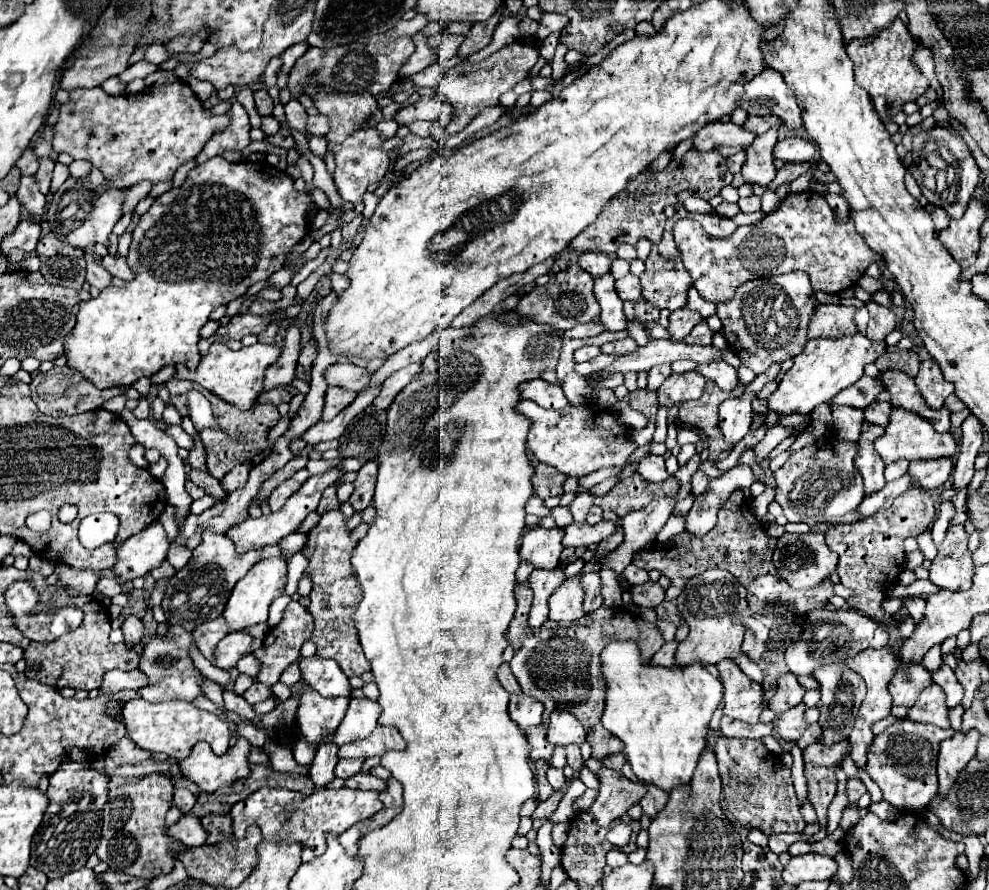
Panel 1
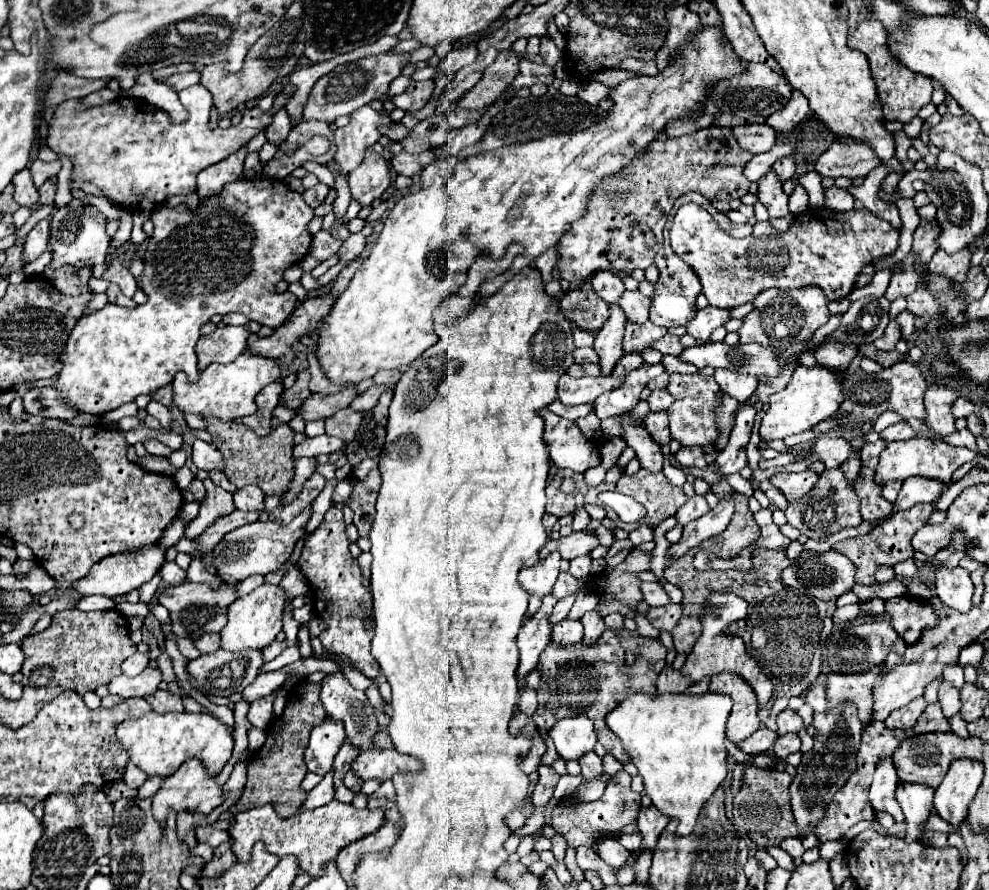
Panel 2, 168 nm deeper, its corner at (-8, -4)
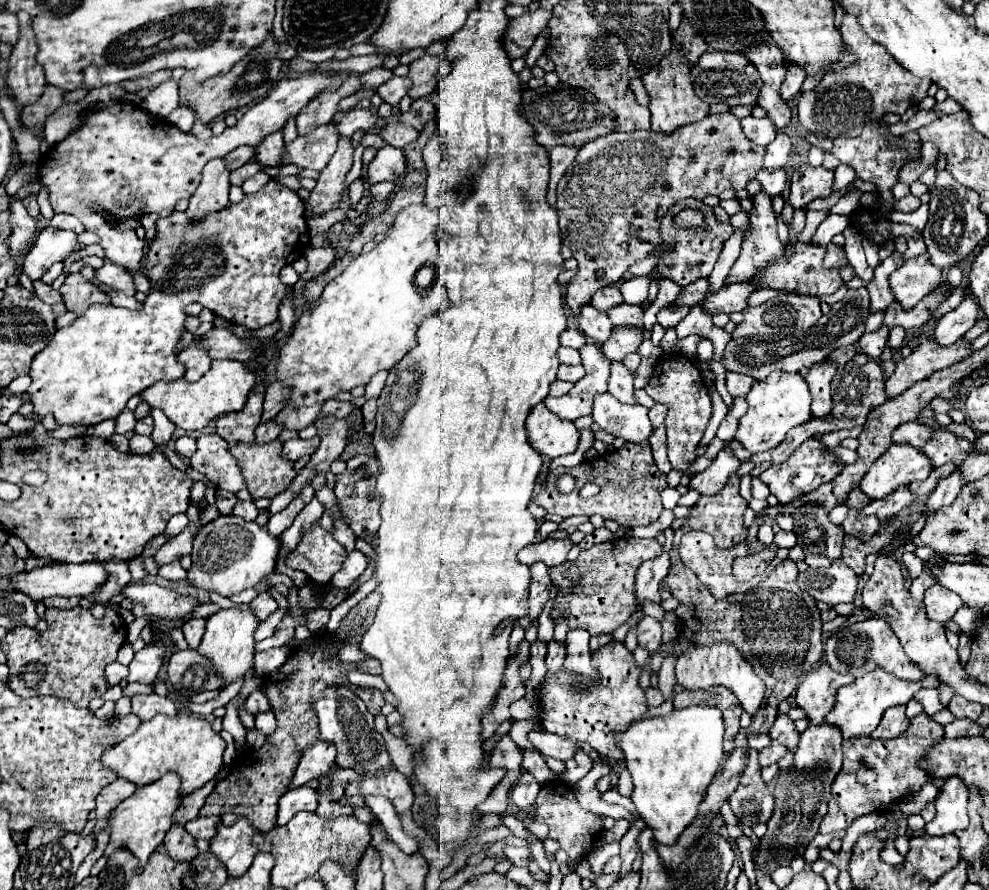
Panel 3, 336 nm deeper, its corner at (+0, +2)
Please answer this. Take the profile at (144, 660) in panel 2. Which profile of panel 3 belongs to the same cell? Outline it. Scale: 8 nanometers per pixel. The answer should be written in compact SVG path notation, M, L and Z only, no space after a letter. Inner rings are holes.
M111 662L111 664L107 664L107 668L105 668L105 674L107 674L107 682L109 682L109 686L113 686L113 684L119 684L125 676L127 676L127 666L123 666L123 664L119 664L119 662Z

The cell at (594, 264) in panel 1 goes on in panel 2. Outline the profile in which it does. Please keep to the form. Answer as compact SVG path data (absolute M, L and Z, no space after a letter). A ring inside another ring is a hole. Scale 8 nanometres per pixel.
M603 270L593 276L591 286L599 298L603 298L607 304L617 304L621 298L621 292L625 292L625 286L621 278L609 270Z

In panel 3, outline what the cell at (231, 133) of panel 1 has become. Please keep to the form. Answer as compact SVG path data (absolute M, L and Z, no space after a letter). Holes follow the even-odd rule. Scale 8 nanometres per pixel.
M215 158L205 164L201 184L189 198L187 216L191 220L199 220L209 212L225 208L225 202L229 202L229 174L231 172L223 158Z

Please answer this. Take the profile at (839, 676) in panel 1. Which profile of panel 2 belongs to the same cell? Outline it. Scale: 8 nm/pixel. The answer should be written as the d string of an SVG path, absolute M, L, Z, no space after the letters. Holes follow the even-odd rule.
M815 684L807 694L805 702L813 708L815 720L813 726L817 730L815 744L809 754L805 754L803 762L797 766L797 774L789 786L791 794L791 806L793 816L797 818L797 838L805 838L811 834L817 826L817 822L823 818L823 810L833 800L835 792L847 782L847 778L853 774L855 766L855 752L861 742L861 730L863 724L857 718L857 710L853 704L843 704L833 710L825 710L825 688Z

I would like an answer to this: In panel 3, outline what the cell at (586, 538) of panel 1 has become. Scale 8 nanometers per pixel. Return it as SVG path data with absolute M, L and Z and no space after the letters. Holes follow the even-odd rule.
M561 538L561 540L541 540L535 544L529 544L529 548L523 548L519 552L519 560L527 566L535 564L535 562L545 562L549 568L551 566L559 566L565 562L565 554L573 548L575 544L569 538Z

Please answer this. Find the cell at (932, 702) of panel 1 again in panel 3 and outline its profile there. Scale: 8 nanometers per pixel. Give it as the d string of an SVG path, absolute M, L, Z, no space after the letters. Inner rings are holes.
M921 712L919 716L915 716L909 722L909 728L897 738L887 740L887 738L873 738L873 736L855 736L855 738L843 740L843 768L831 786L829 812L823 818L819 832L831 834L837 830L845 830L855 818L859 818L863 814L891 810L891 806L895 802L899 802L907 790L919 792L919 788L929 780L929 776L925 776L925 772L921 772L921 768L917 768L917 760L921 760L921 756L925 754L925 748L929 748L929 744L935 744L937 740L941 740L941 736L943 736L943 726L933 722L929 714Z

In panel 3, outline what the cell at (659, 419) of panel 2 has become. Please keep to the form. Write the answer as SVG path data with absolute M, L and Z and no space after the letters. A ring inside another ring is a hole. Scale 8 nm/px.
M659 426L653 436L649 438L649 444L653 448L653 458L655 458L655 464L661 472L669 472L671 470L671 464L667 460L667 438L665 438L665 426Z

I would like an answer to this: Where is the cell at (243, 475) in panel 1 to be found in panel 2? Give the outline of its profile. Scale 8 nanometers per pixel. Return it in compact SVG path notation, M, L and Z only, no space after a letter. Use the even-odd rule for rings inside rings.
M245 486L233 494L237 510L247 510L247 512L261 512L263 510L263 500L265 494L257 486Z

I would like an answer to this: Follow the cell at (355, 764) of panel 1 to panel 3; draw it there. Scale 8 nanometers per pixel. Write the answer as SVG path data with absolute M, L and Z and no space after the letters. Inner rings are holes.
M339 768L337 772L333 772L333 776L331 776L333 800L341 800L343 794L345 794L345 786L349 784L349 780L355 780L355 778L357 778L357 772L351 772L351 770L345 770L345 768Z

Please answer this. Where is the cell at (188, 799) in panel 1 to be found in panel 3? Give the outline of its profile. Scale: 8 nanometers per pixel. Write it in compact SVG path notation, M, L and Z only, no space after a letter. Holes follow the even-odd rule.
M171 828L165 834L165 842L163 844L165 844L169 856L173 860L179 860L179 862L189 862L199 854L199 850L195 846L195 838L189 836L185 832L185 828Z

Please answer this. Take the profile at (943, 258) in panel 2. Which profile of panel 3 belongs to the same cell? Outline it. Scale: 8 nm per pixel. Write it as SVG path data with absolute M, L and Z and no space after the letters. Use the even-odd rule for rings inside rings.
M921 254L909 258L905 266L893 272L891 288L895 292L895 300L901 302L903 308L913 308L921 298L933 292L943 278L943 270L929 262L929 254Z

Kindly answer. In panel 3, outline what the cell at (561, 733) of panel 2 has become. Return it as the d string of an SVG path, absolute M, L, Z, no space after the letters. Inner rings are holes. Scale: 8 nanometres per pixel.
M531 730L529 732L529 742L545 756L551 756L551 758L559 758L559 760L569 760L575 756L577 752L577 742L575 740L569 740L569 738L563 738L563 736L557 736L557 734L551 734L547 730Z

